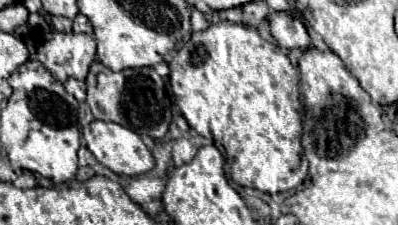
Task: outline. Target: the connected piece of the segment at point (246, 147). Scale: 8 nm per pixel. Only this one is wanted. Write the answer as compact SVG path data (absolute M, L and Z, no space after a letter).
M232 22L212 24L204 32L194 32L190 42L168 60L173 102L190 128L204 138L213 137L213 145L224 156L224 173L240 186L258 188L268 194L298 188L308 175L308 161L302 154L302 102L298 90L298 68L274 44L260 38L256 28Z

